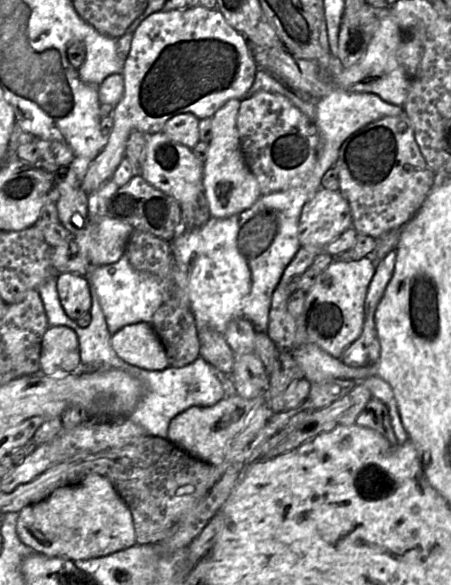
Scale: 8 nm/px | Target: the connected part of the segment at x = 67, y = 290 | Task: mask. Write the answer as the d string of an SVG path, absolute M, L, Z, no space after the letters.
M64 272L57 274L56 287L66 314L77 320L92 307L91 286L85 276Z

